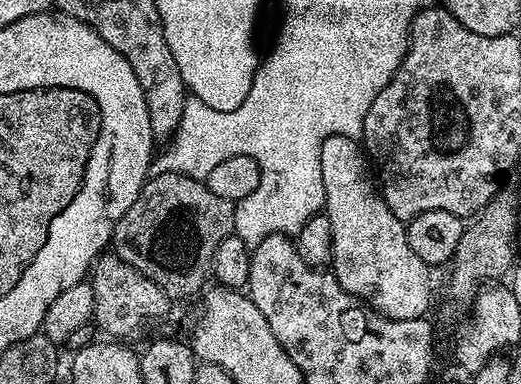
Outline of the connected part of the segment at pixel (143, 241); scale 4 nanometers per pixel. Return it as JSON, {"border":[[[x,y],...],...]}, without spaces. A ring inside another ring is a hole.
{"border":[[[155,173],[143,184],[140,196],[136,196],[132,208],[128,208],[128,212],[124,212],[124,216],[120,216],[120,220],[115,224],[113,253],[132,264],[132,268],[136,268],[144,276],[148,276],[148,280],[155,282],[172,300],[186,298],[189,294],[197,295],[207,285],[206,278],[208,282],[211,277],[212,256],[216,256],[220,240],[234,233],[234,208],[235,203],[224,200],[224,196],[216,196],[216,192],[206,187],[205,181],[185,178],[183,174]],[[182,230],[190,237],[194,254],[186,254],[182,247]]]}

